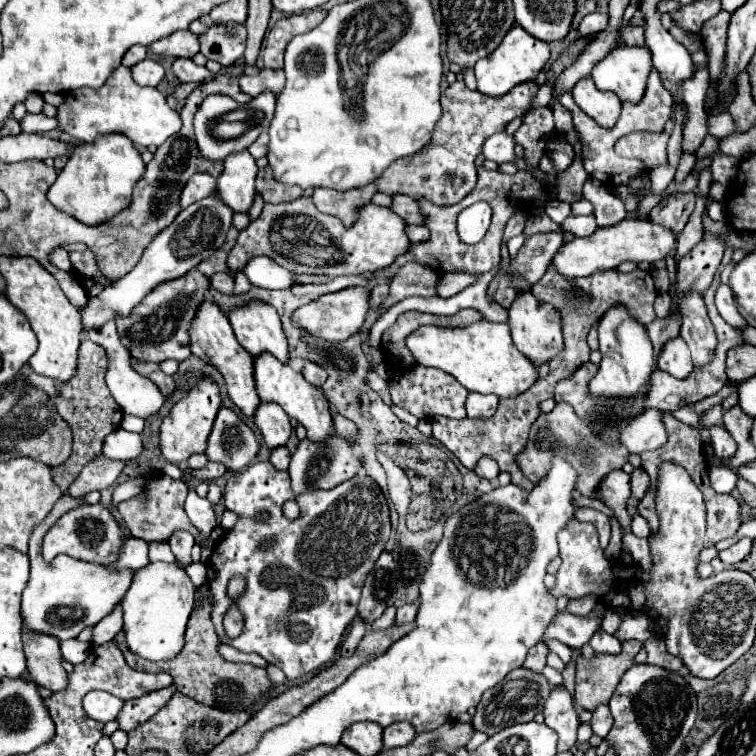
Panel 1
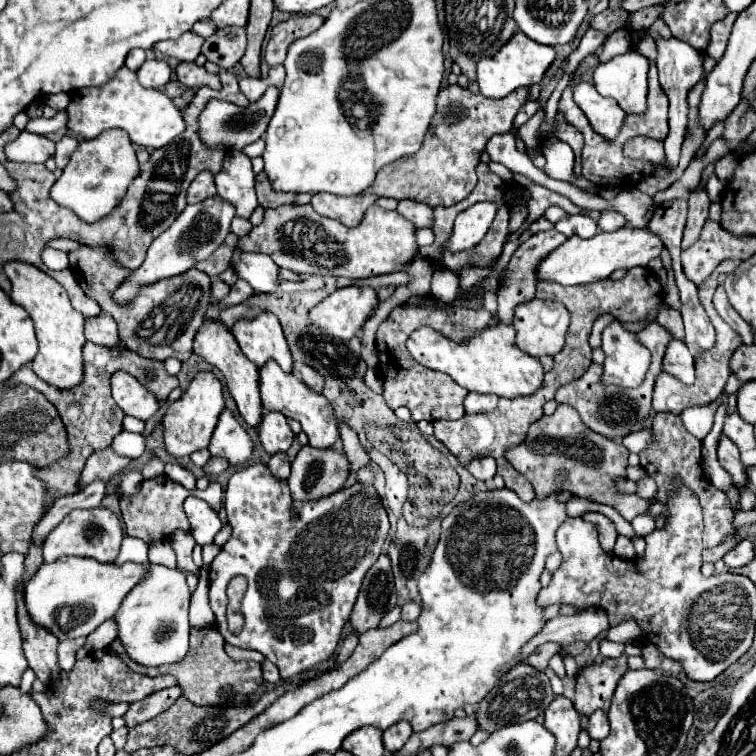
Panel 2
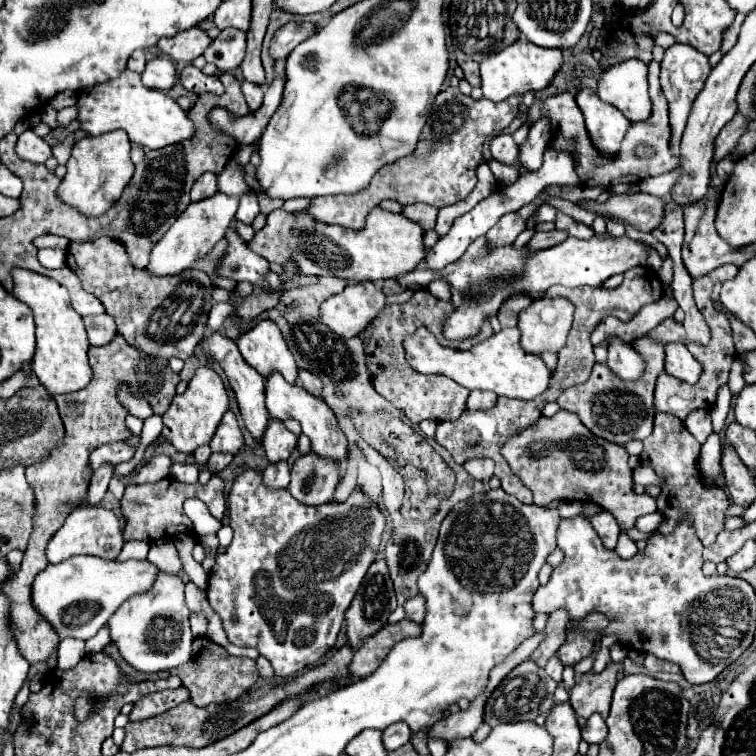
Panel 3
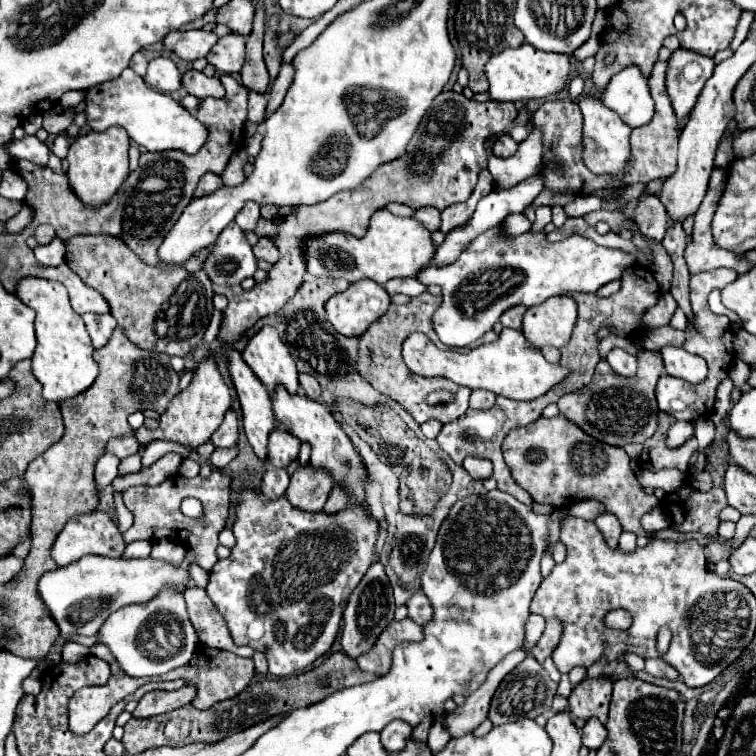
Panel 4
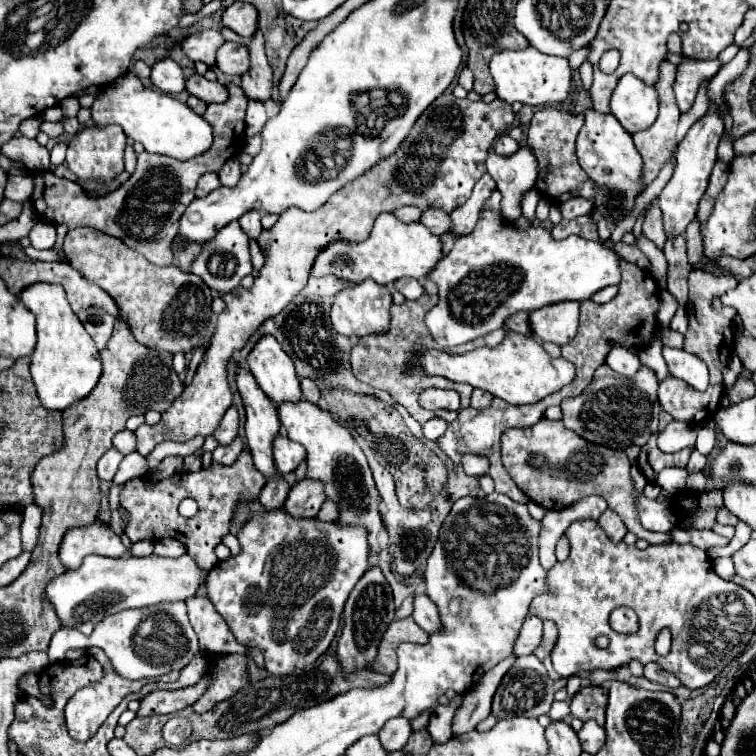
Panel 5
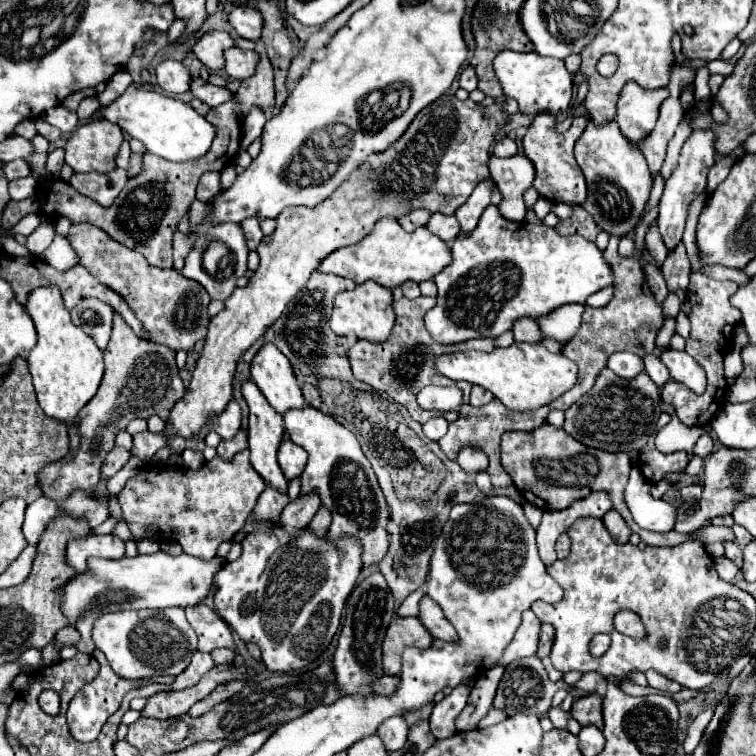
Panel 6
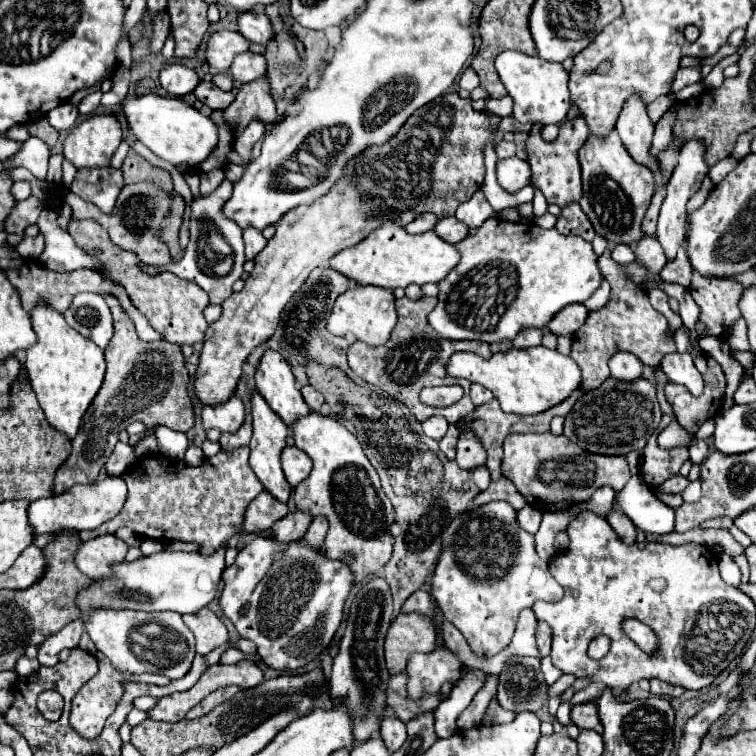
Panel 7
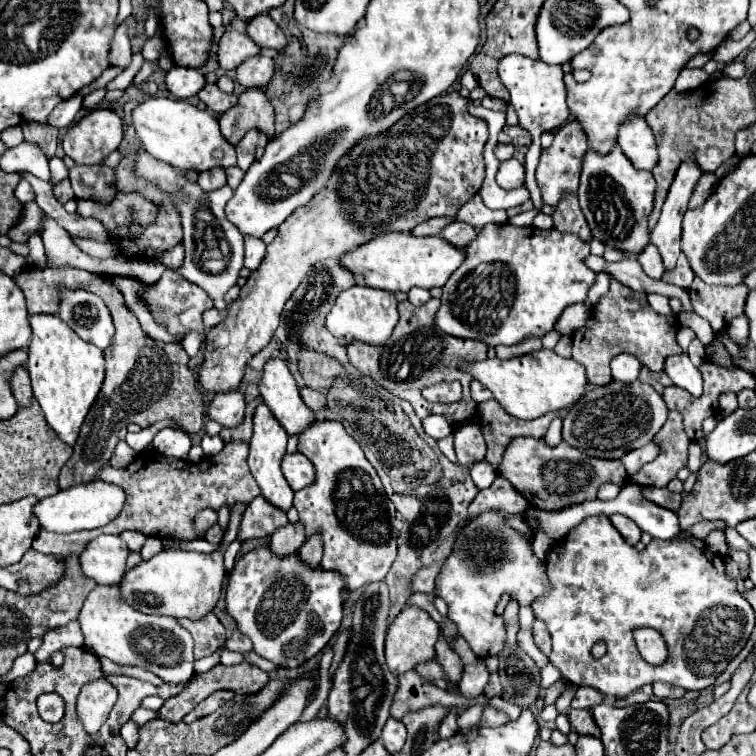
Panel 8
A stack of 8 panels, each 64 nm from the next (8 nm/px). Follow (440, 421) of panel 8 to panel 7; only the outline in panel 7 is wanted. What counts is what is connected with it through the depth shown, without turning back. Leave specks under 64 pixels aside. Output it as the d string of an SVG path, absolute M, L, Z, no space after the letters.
M432 416L432 418L422 422L422 428L424 428L424 434L428 438L440 440L446 434L446 430L448 430L448 422L446 422L444 416Z

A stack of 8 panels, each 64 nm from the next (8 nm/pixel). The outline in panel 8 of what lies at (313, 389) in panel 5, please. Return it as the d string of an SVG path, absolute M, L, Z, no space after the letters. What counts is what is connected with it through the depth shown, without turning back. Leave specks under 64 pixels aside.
M304 386L304 388L300 390L300 394L302 394L302 400L306 402L306 406L308 406L308 408L312 408L314 412L316 412L316 410L320 410L320 408L326 404L324 394L320 394L320 392L316 392L316 390L308 388L308 386Z

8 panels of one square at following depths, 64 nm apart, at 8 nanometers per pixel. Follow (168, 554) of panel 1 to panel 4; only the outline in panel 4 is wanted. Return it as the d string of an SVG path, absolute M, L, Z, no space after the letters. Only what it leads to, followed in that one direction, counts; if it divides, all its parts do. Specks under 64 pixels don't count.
M162 538L162 540L156 540L156 542L152 544L150 556L152 556L154 560L166 560L168 564L178 566L178 564L182 564L182 560L184 560L184 556L186 556L186 548L184 548L180 542Z

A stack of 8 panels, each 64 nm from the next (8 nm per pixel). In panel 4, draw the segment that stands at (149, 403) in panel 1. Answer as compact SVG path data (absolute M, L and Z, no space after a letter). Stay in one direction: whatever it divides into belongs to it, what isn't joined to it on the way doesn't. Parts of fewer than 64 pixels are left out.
M84 314L82 318L86 322L86 330L92 338L92 344L96 348L102 348L114 332L116 320L112 318L112 314Z

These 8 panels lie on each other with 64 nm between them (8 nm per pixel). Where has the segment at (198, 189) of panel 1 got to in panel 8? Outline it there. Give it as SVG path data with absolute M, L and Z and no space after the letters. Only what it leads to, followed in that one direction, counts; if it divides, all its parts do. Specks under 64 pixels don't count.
M212 168L212 170L200 172L198 186L200 186L204 192L210 192L210 190L222 188L224 184L226 184L226 174L224 174L222 168Z

